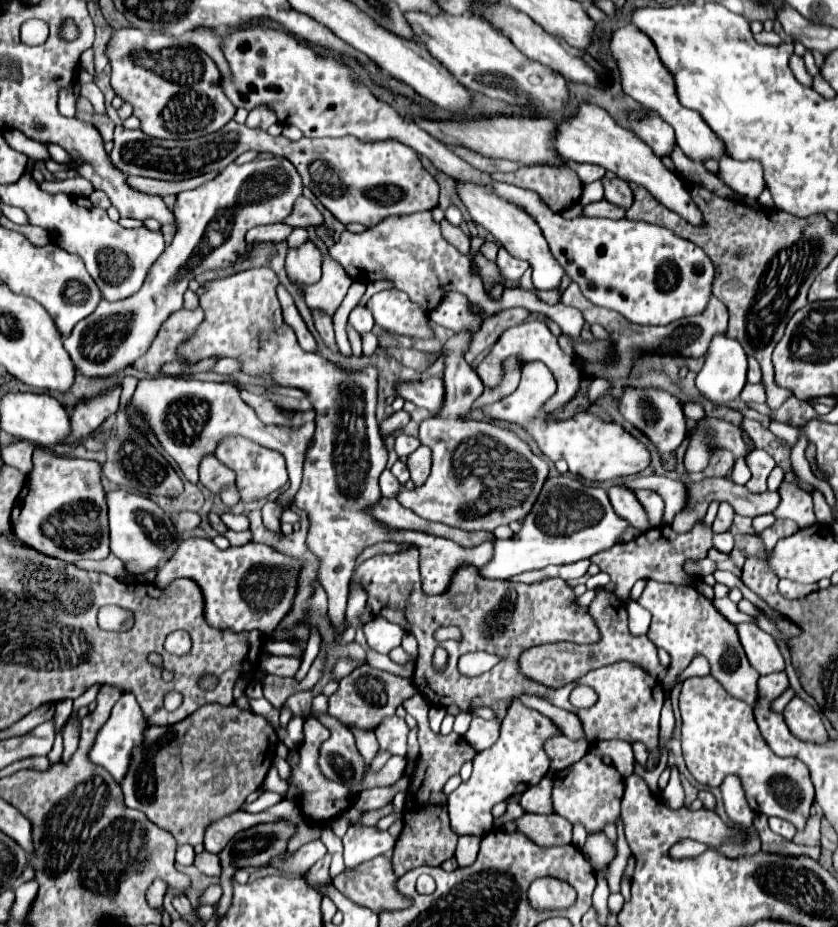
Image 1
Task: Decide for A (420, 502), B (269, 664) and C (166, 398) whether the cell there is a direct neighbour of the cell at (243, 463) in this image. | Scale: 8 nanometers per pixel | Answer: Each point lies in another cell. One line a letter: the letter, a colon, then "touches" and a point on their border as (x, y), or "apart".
A: apart
B: apart
C: touches (261, 445)

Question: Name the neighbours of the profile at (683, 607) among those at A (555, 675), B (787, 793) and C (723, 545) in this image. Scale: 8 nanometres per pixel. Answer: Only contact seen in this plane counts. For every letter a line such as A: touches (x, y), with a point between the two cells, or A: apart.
A: touches (651, 641)
B: touches (729, 692)
C: apart

